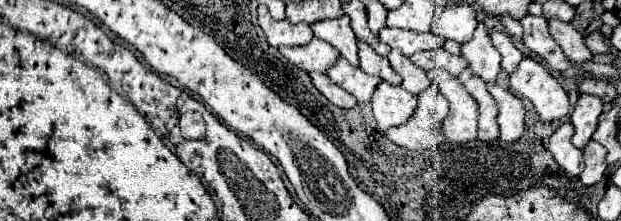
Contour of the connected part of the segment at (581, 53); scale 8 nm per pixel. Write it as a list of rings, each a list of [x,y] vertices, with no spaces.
[[[548,17],[548,29],[550,29],[550,35],[554,37],[554,41],[562,47],[562,51],[566,53],[566,57],[574,63],[584,63],[584,61],[590,61],[592,59],[592,53],[588,51],[588,47],[584,45],[582,41],[582,35],[570,25],[570,23],[564,23],[560,19],[554,19],[554,17]]]

